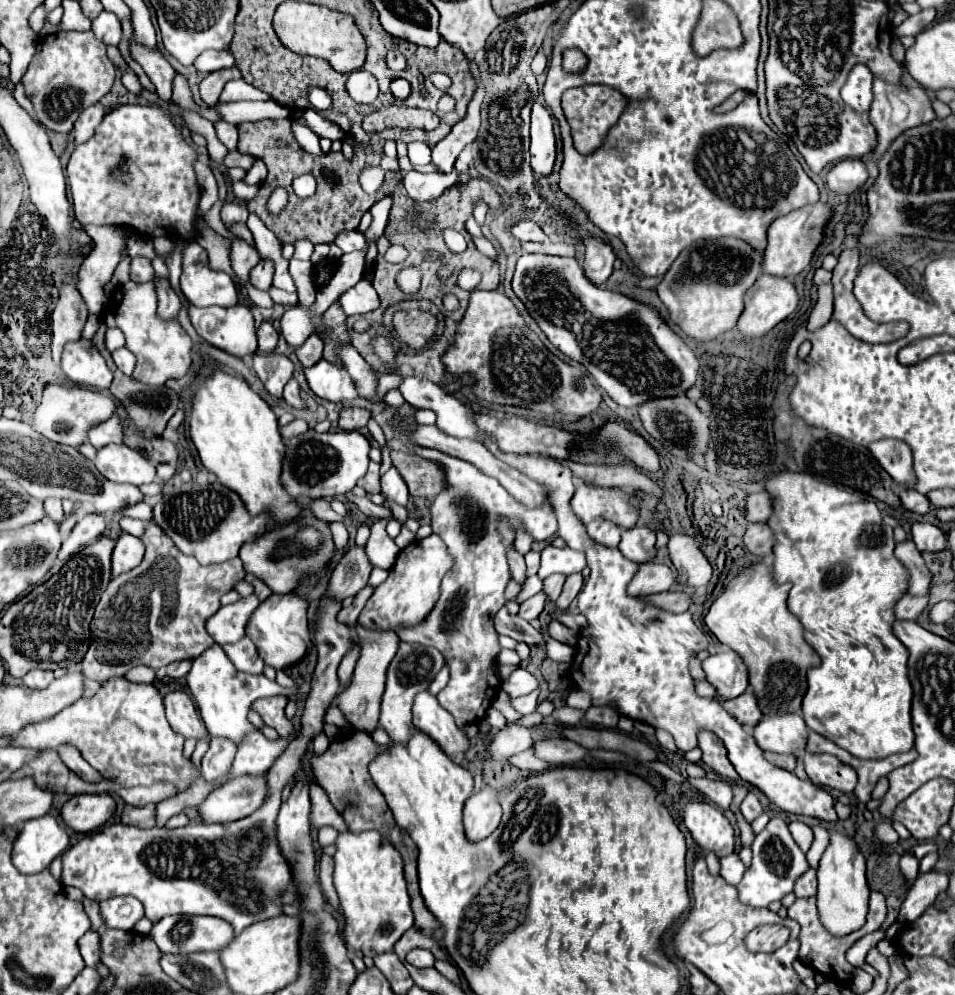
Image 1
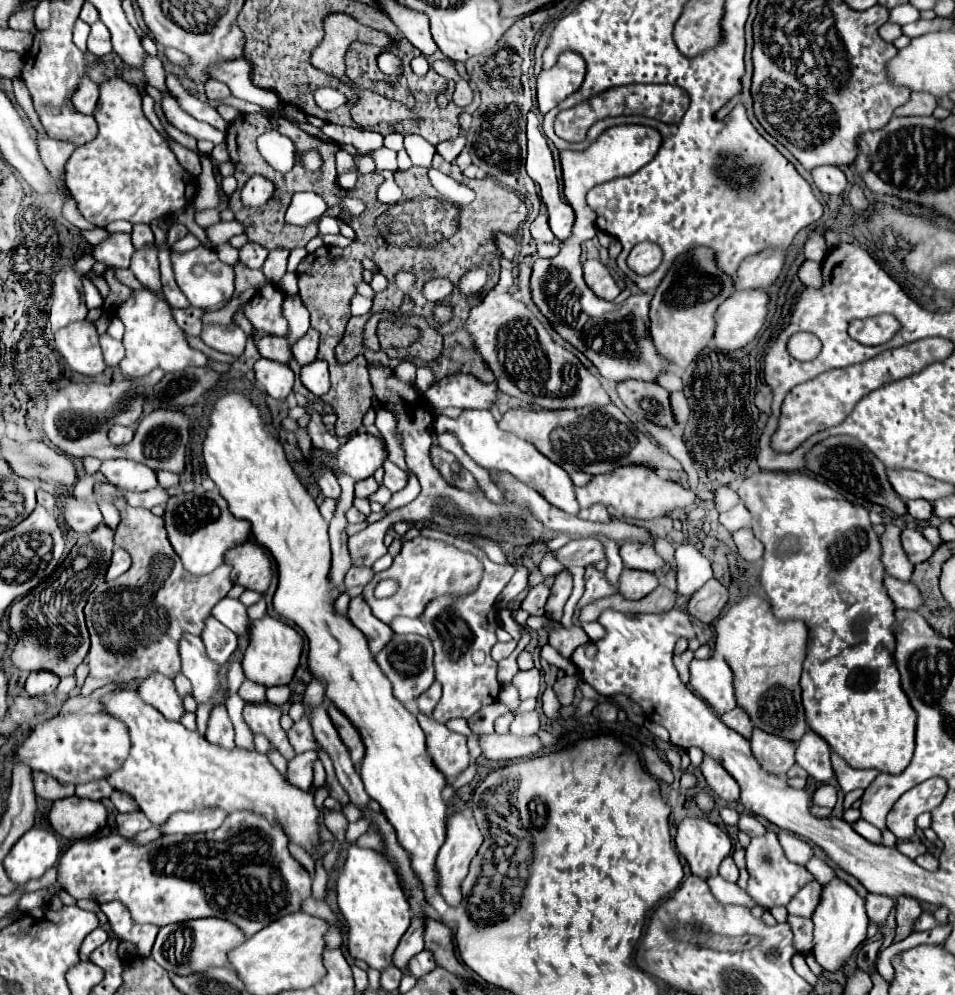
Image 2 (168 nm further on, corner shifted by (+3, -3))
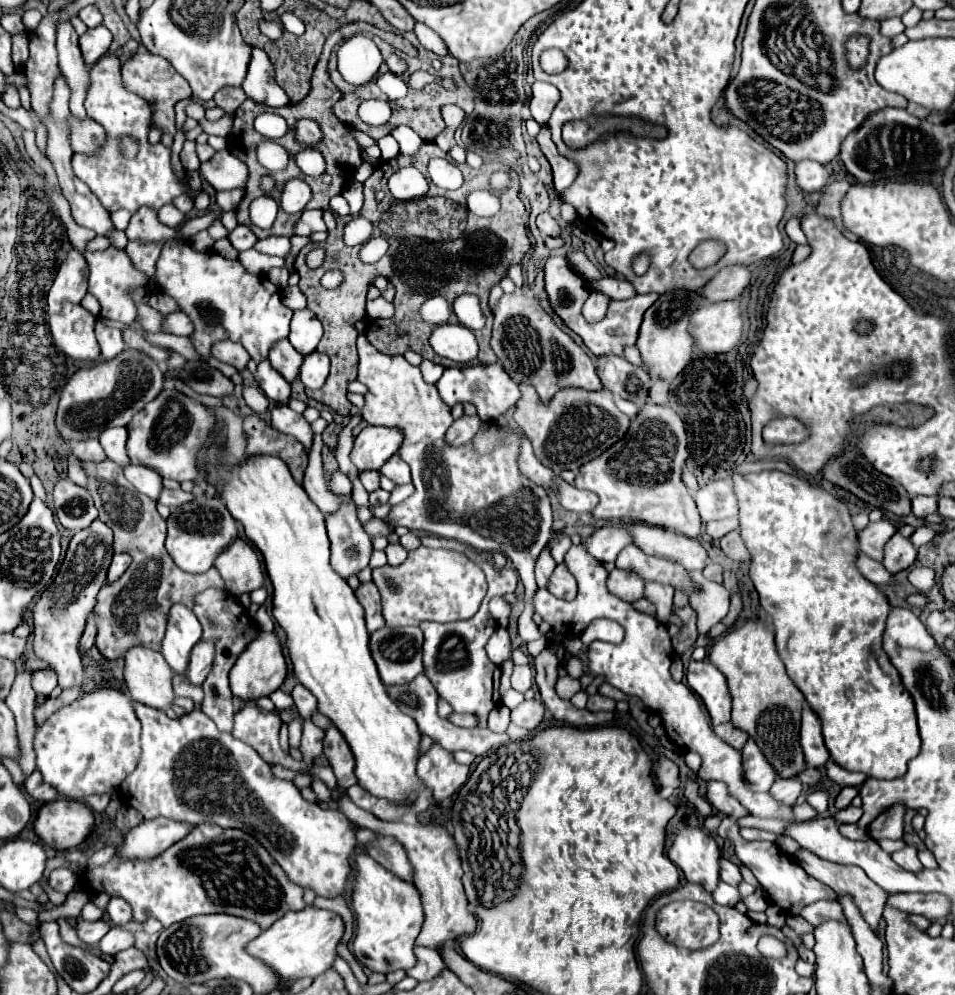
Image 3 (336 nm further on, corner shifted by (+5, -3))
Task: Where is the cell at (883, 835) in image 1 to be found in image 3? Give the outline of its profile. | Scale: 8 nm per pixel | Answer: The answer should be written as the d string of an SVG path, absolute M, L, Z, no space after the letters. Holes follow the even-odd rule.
M839 825L839 831L845 835L845 837L849 837L849 839L869 839L869 833L865 831L865 829L861 829L859 825Z

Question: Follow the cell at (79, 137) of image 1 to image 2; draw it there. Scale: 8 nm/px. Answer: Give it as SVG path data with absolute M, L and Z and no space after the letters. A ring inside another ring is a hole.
M85 77L85 79L79 83L79 89L75 89L71 101L73 101L73 105L75 105L81 113L91 115L93 109L95 109L97 97L99 97L99 87L97 87L97 83L95 83L91 77Z

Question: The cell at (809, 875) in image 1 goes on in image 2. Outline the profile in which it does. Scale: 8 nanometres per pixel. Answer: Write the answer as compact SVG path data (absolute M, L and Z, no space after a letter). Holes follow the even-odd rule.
M817 881L815 883L809 883L807 887L803 887L803 891L799 891L799 895L795 895L795 899L787 905L787 911L791 915L799 915L799 917L811 917L815 907L819 905L821 901L821 891L823 891L823 885L819 885Z

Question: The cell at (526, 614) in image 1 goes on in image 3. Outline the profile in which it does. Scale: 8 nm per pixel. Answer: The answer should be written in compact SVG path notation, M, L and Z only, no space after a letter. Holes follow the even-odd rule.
M543 549L541 555L539 555L539 559L537 559L537 565L535 565L535 579L537 579L539 589L545 589L545 587L547 587L553 569L555 569L553 557L551 557L549 549Z

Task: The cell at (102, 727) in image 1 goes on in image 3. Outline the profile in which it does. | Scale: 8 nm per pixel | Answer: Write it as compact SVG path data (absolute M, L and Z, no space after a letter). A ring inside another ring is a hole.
M135 703L137 719L141 721L141 759L135 771L121 783L119 797L125 803L131 803L145 819L169 817L175 821L187 821L193 825L199 823L217 823L223 829L243 829L257 837L273 859L283 867L291 881L301 887L311 887L321 897L337 897L349 883L351 865L349 859L357 845L355 833L349 819L337 809L321 809L317 803L309 803L301 797L293 781L277 779L269 765L257 755L257 751L229 733L221 733L215 723L201 711L191 711L179 719L169 719L163 711L151 709L147 705ZM247 807L255 807L255 823L243 823L239 819Z

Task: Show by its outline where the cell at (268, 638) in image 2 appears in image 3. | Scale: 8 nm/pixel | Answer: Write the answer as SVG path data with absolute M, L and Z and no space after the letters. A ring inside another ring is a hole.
M259 631L257 639L249 643L249 647L239 655L237 663L231 669L229 681L231 691L241 701L253 701L257 697L269 695L273 689L279 689L287 677L287 661L283 657L283 645L275 631Z

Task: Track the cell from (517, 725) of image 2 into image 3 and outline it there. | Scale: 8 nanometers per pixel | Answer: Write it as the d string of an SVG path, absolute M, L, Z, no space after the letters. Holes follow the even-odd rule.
M531 699L531 701L523 701L517 709L511 711L511 721L519 727L533 731L543 721L543 713L545 713L543 703L537 699Z

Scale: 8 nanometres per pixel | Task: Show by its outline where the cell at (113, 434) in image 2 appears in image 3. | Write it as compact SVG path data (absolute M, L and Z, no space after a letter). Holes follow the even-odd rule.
M109 427L99 437L101 447L105 449L107 457L115 461L117 465L129 465L129 457L125 453L125 441L127 441L127 429L125 427Z

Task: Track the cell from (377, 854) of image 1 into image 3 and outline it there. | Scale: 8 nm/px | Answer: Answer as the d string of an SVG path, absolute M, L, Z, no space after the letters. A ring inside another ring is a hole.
M367 853L355 855L355 869L351 877L351 909L357 919L355 939L351 951L355 959L373 973L391 973L415 965L413 945L423 925L423 907L413 885L403 883L385 871Z

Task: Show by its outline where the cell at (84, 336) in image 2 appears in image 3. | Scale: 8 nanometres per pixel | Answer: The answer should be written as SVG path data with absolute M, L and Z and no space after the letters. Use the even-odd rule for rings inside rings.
M65 303L59 315L49 317L49 329L55 345L75 361L99 361L95 339L95 315L81 305Z

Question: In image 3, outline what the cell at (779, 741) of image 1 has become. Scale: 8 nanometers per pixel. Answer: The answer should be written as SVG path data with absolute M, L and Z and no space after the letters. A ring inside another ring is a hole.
M749 737L745 747L741 749L743 761L745 761L745 779L753 791L769 791L773 781L777 779L777 771L773 771L773 765L765 761L765 755L761 755L761 749L753 739Z

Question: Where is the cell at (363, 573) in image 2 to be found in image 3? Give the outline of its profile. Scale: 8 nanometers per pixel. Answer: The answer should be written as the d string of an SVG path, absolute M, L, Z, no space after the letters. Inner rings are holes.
M355 503L341 505L337 513L327 517L327 535L331 541L331 567L343 577L349 579L369 565L371 559L371 537L363 531L361 521L355 513Z

